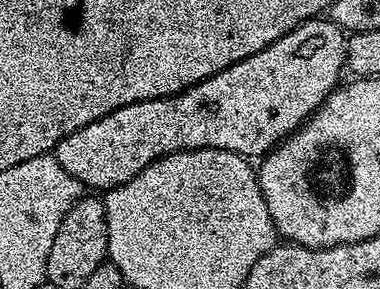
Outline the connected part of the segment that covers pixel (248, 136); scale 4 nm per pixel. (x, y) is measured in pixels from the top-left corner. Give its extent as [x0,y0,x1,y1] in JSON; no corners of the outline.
[55,17,346,192]

